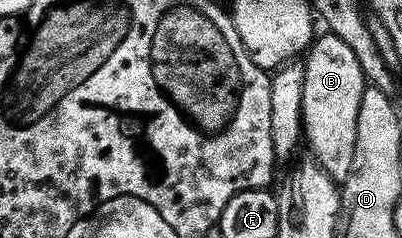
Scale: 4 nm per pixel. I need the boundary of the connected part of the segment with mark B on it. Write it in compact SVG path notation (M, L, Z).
M322 33L310 44L302 63L304 69L304 97L302 98L302 135L304 143L310 146L309 154L315 163L321 165L336 181L344 180L352 169L352 157L356 153L356 117L360 113L360 97L368 86L360 61L349 45L340 37Z

